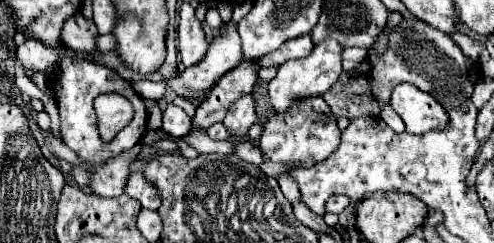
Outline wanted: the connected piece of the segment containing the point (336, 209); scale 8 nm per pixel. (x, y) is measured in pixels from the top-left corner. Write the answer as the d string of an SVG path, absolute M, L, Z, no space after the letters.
M332 195L332 197L326 201L326 211L340 215L348 205L350 205L350 199L348 199L348 197L344 197L344 195Z

